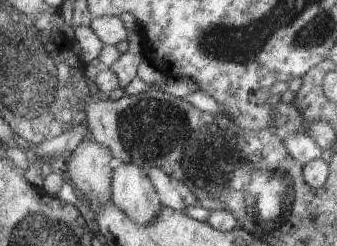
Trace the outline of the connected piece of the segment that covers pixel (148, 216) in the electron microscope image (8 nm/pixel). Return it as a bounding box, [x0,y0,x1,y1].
[110,162,163,223]

